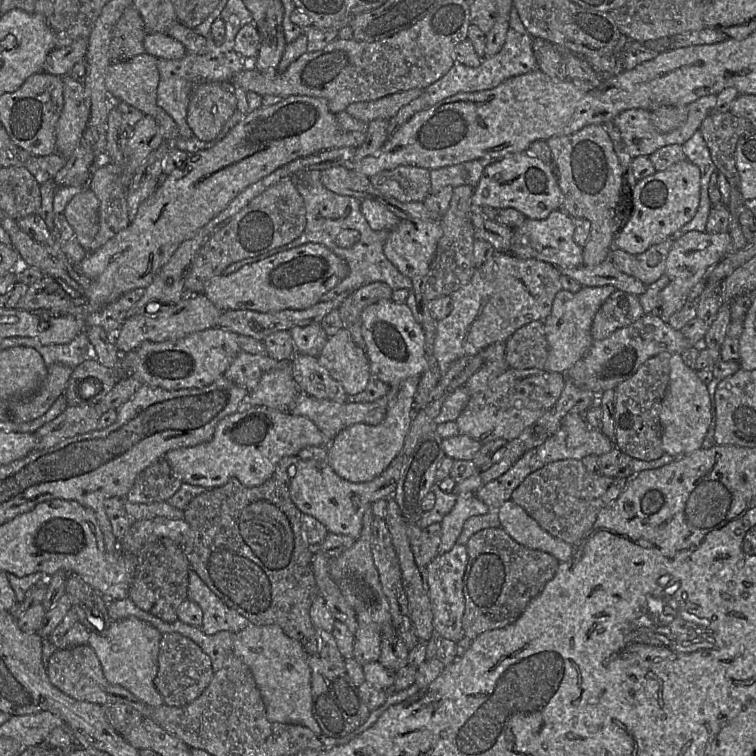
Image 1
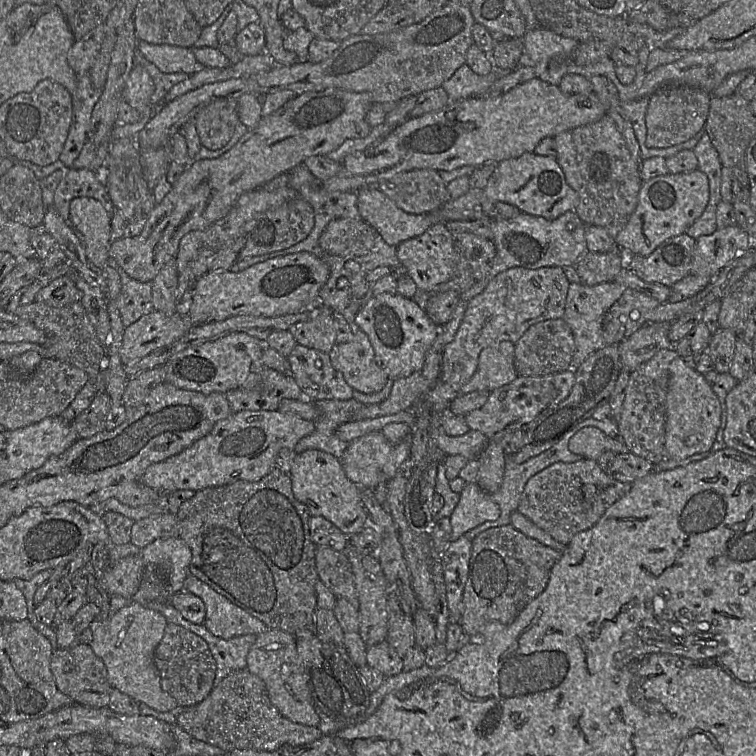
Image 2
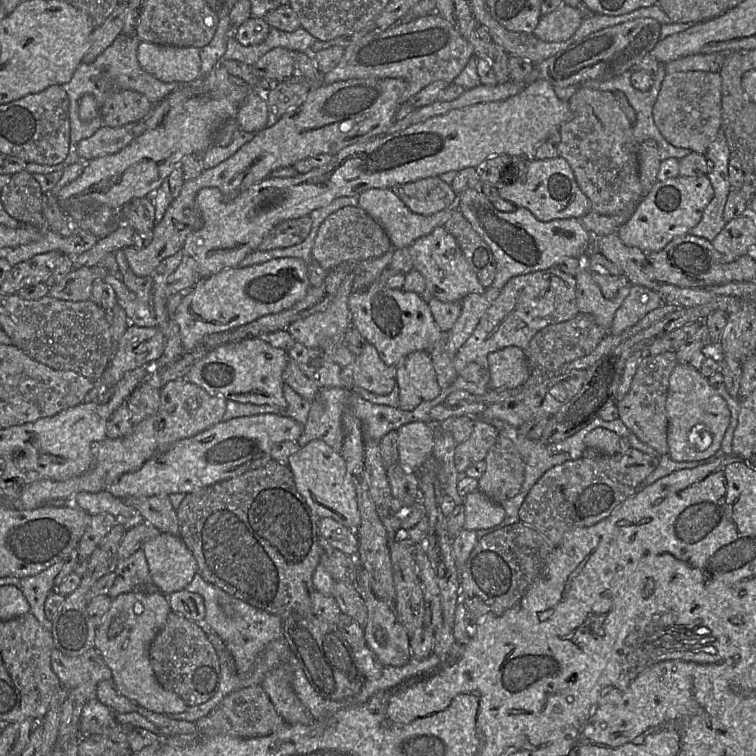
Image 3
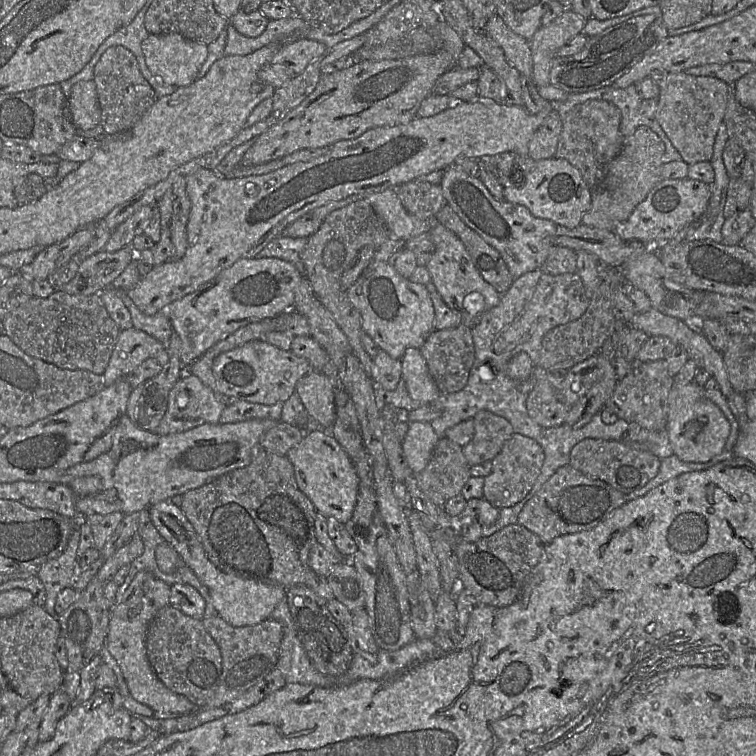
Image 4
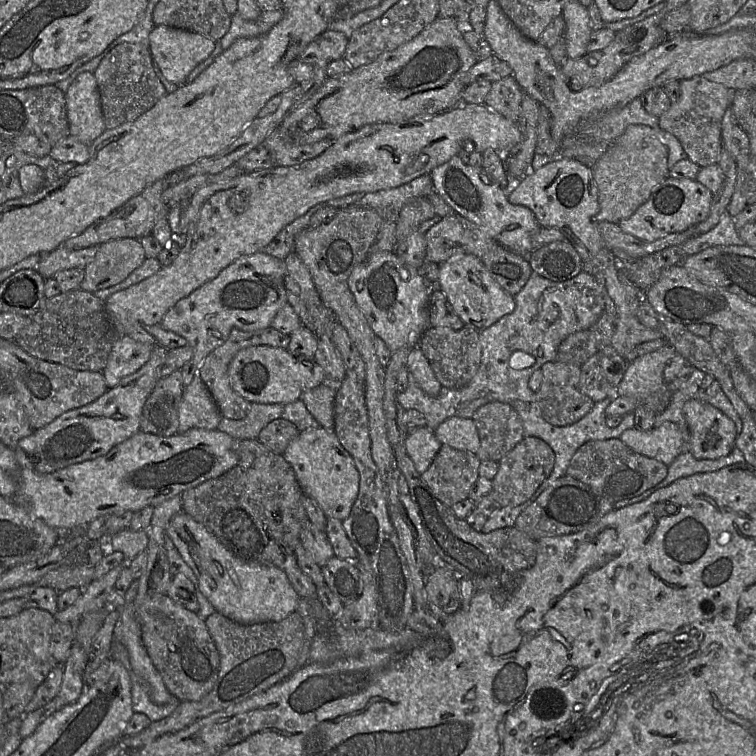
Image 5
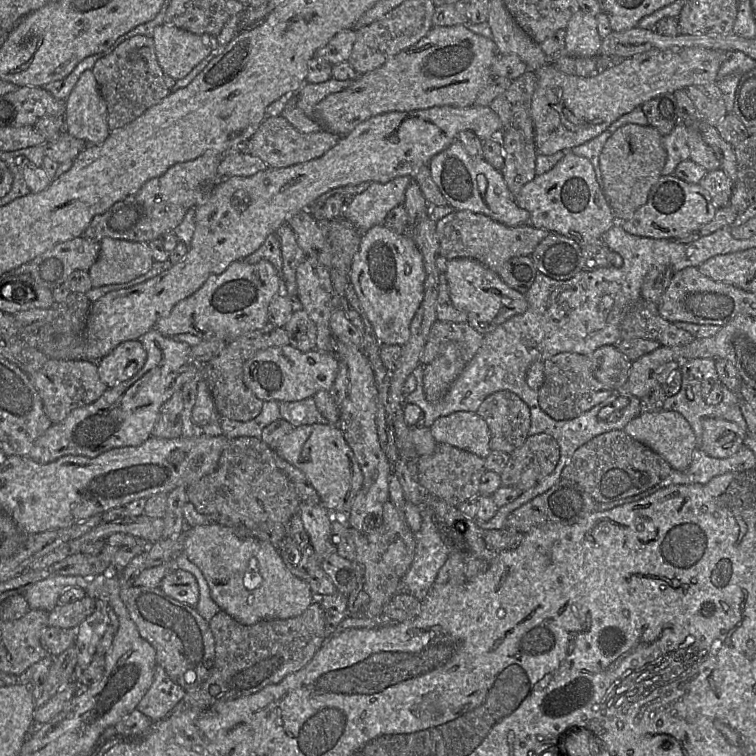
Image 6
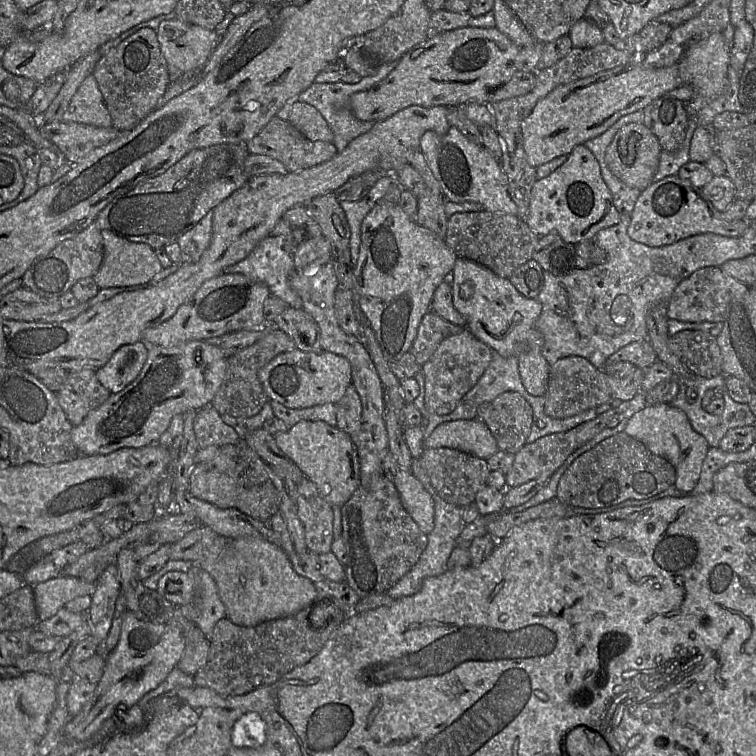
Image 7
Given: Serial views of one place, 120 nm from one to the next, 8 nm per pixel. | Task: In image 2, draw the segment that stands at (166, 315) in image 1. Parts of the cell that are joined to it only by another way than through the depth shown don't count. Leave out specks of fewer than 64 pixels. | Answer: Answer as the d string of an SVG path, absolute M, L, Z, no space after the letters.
M178 303L177 311L172 316L166 316L162 312L152 310L144 314L139 320L125 328L123 341L119 350L119 356L124 366L132 364L135 361L167 347L180 339L194 326L188 316L188 303L181 305Z

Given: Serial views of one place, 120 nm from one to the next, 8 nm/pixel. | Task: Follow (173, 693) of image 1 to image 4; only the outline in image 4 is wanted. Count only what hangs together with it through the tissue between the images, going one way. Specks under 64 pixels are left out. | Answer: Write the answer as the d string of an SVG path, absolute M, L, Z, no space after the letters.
M169 604L160 609L151 621L146 648L154 672L167 688L184 695L198 708L207 705L220 682L222 655L202 620L187 616Z

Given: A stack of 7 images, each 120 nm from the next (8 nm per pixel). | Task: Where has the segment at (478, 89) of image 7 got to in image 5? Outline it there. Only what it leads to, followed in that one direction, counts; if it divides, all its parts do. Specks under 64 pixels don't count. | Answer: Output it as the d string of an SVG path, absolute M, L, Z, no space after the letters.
M437 17L419 35L350 73L328 77L315 94L280 124L296 143L336 140L368 124L399 123L424 114L439 114L462 103L464 75L477 63L462 34L462 24Z

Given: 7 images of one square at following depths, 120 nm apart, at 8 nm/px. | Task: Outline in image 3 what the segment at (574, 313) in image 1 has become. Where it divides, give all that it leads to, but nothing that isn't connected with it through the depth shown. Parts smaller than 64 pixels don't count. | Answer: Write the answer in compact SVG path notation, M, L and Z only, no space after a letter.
M583 262L575 278L576 303L579 313L591 315L597 325L609 332L614 315L628 296L632 285L621 288L615 298L609 300L602 295Z

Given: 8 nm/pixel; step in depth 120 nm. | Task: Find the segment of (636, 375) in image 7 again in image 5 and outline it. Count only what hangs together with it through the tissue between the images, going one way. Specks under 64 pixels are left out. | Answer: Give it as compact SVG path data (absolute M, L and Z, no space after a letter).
M550 361L541 366L542 381L535 392L536 402L543 419L555 426L572 424L589 412L594 402L579 389L581 365Z

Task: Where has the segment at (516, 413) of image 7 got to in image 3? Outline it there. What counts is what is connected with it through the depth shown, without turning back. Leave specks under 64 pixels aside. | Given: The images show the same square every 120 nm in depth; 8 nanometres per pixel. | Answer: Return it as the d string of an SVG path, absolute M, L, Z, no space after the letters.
M475 419L471 436L456 445L454 464L457 471L462 475L470 466L483 461L496 443L499 434L499 431L493 425L481 419Z

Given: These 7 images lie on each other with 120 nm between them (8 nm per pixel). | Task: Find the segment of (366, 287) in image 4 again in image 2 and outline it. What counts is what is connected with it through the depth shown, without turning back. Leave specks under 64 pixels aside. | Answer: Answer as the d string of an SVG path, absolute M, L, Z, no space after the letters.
M382 293L372 297L354 317L353 324L369 338L375 360L389 379L396 380L421 372L426 353L438 335L438 327L426 311L412 299L398 294Z

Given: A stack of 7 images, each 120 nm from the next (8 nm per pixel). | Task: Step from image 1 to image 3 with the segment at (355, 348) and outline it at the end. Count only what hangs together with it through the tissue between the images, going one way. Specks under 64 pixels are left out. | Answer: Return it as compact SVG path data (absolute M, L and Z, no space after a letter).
M367 342L353 364L354 387L378 395L389 394L396 383L397 366L386 365L376 347Z

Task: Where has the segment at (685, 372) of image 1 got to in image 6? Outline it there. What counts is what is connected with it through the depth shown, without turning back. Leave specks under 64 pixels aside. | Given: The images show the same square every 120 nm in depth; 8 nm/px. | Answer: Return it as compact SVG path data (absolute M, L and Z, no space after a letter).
M706 418L702 425L701 445L697 448L716 458L734 455L744 445L748 433L747 429L725 419Z

